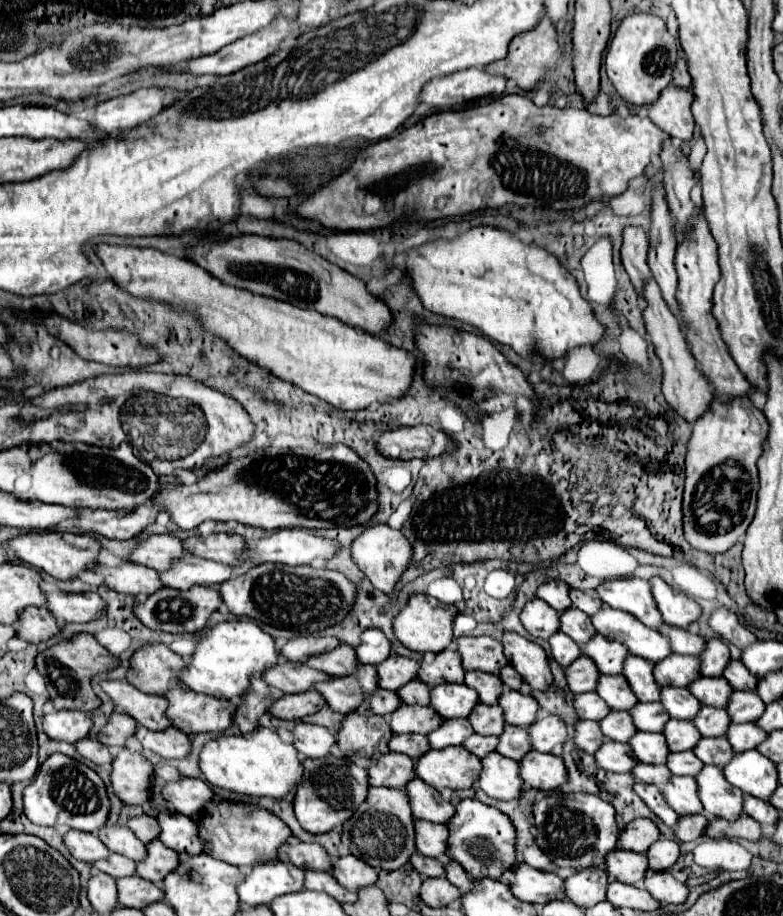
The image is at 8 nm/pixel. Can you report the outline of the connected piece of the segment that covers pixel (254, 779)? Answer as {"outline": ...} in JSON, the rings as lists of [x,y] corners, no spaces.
{"outline":[[[257,728],[247,736],[219,736],[205,744],[201,750],[201,770],[205,778],[219,788],[245,796],[283,798],[295,790],[303,776],[303,764],[293,744],[281,742],[275,730]]]}

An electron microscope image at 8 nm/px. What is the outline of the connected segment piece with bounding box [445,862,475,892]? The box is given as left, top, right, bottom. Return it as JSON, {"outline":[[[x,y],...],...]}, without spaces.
{"outline":[[[457,862],[447,864],[445,870],[447,870],[447,874],[445,874],[447,880],[449,880],[453,886],[457,886],[461,892],[467,892],[467,890],[471,890],[471,886],[475,886],[475,880],[469,878],[469,874],[467,874]]]}

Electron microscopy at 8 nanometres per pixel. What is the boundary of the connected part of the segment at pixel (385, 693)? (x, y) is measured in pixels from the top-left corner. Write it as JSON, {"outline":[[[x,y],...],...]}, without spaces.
{"outline":[[[375,690],[371,696],[369,696],[369,708],[375,712],[375,714],[381,714],[381,716],[387,716],[387,714],[393,714],[403,702],[399,702],[399,696],[395,692],[389,692],[389,690]]]}

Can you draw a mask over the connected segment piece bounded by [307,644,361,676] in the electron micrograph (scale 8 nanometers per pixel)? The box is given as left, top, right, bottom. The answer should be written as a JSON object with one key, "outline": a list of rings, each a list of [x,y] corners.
{"outline":[[[339,646],[335,652],[327,652],[323,656],[315,656],[307,662],[307,666],[313,666],[317,670],[323,670],[327,674],[351,674],[355,666],[359,666],[359,658],[355,658],[355,648],[351,646]]]}

